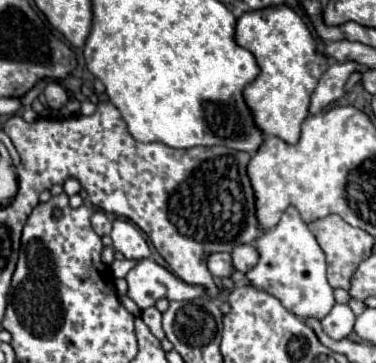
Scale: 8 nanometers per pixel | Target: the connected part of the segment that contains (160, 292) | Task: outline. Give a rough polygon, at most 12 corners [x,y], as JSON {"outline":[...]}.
{"outline":[[150,258],[126,274],[128,296],[146,310],[156,300],[206,296]]}

